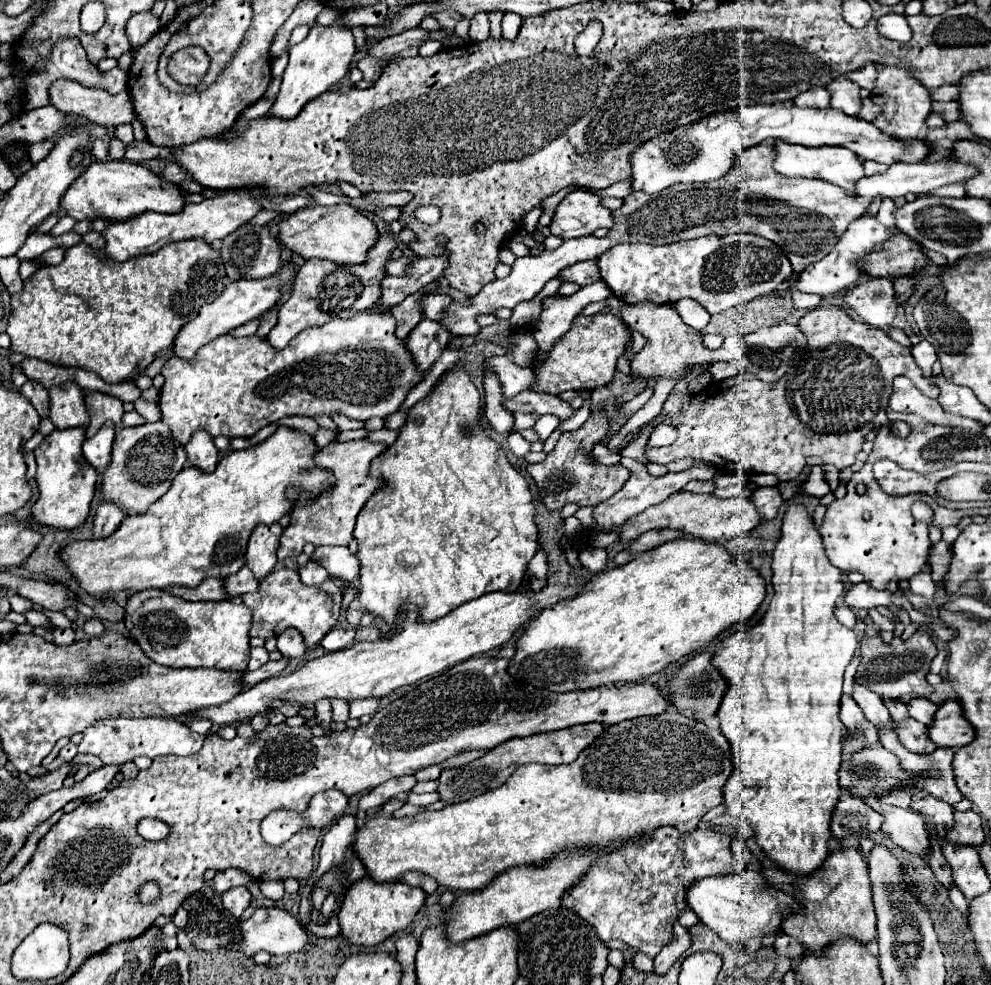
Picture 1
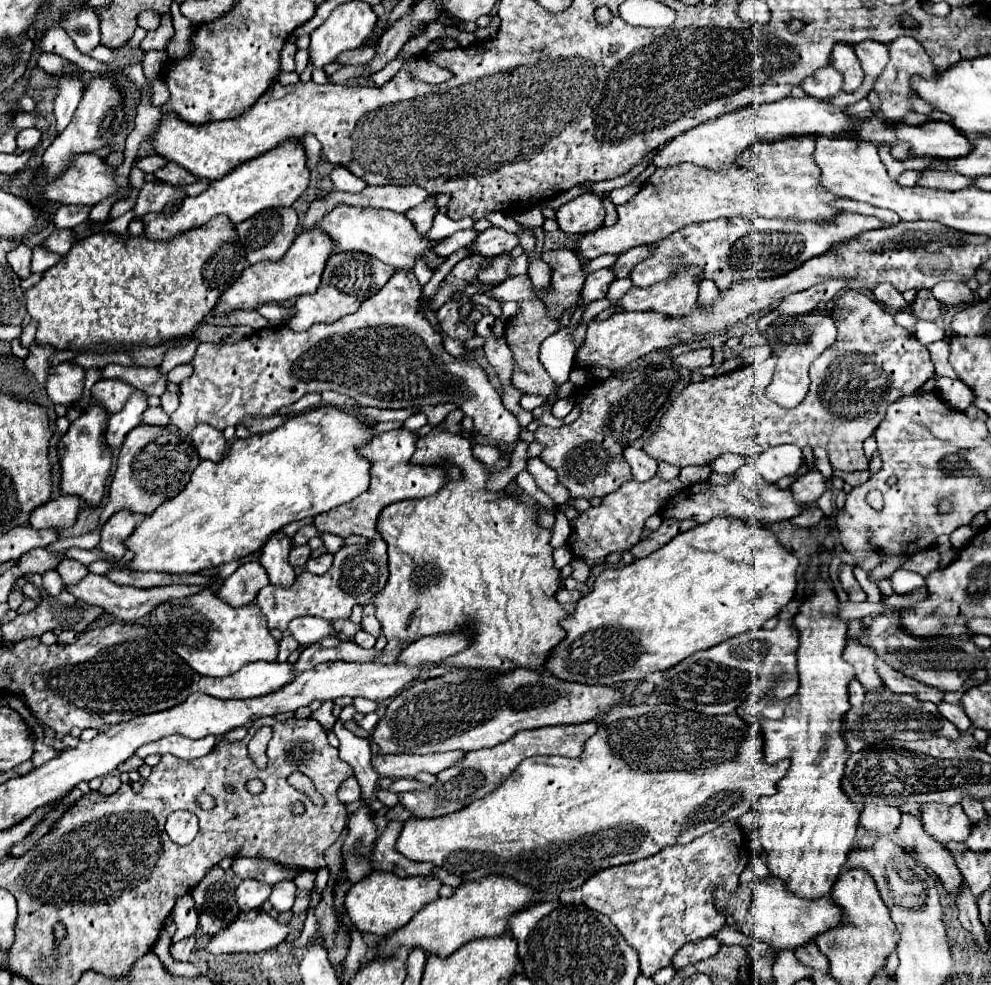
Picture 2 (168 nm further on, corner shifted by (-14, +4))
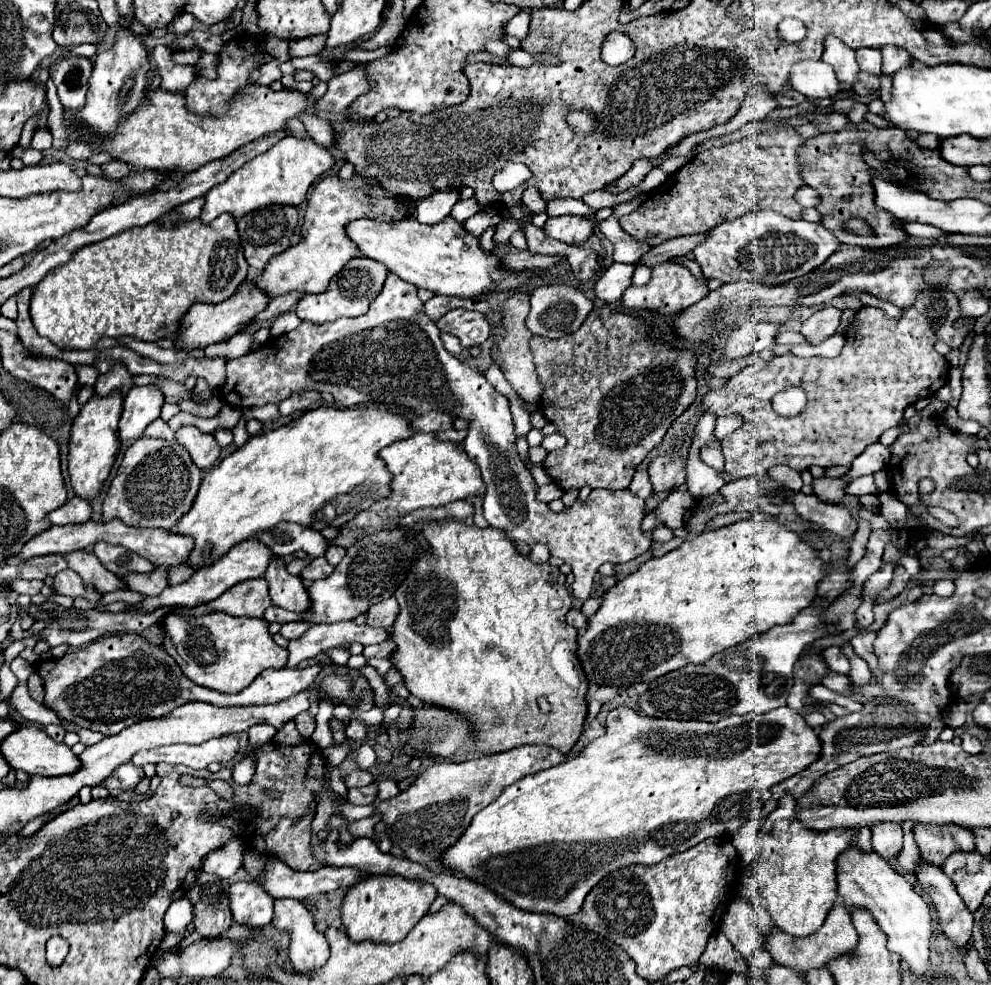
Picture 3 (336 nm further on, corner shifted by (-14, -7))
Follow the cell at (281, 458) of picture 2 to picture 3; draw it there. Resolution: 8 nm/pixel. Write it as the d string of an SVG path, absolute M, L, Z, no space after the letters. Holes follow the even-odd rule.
M317 407L305 411L301 417L291 423L271 429L259 435L253 435L243 447L225 457L219 465L215 465L205 479L201 481L201 489L191 511L175 525L175 533L191 535L195 539L195 551L191 553L193 565L211 565L219 557L223 557L233 545L255 537L259 531L269 531L277 523L299 523L311 527L315 531L323 531L327 527L341 527L351 521L357 513L371 507L371 503L391 495L391 473L387 471L379 451L395 441L411 437L411 423L389 407ZM205 543L213 543L211 559L203 557Z

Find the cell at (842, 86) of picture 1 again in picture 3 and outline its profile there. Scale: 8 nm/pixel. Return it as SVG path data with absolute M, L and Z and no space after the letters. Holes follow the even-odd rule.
M827 35L825 39L825 51L821 57L825 63L833 65L837 79L843 83L853 85L857 81L859 65L855 61L855 51L845 45L841 39L835 39L835 35Z

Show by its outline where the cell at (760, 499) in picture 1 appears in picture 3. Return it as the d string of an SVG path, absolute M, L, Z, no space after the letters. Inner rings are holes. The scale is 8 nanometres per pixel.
M843 477L815 479L813 489L815 489L815 495L821 497L821 501L825 501L825 503L841 503L841 499L847 495L847 491L845 491L847 483L843 481Z

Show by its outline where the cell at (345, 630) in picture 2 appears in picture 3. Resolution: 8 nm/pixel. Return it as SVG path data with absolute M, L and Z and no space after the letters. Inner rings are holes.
M355 621L347 623L317 623L307 629L303 639L289 641L289 661L287 667L297 667L299 661L303 659L313 659L319 653L339 647L343 641L353 643L359 641L363 645L371 643L383 643L391 637L389 629L381 627L371 627L371 625L355 625Z

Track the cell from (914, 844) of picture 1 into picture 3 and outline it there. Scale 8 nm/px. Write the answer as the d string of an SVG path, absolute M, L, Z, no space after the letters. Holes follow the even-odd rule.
M921 861L917 881L923 893L931 899L943 935L963 953L971 941L973 913L967 911L963 899L955 891L955 885L941 867Z

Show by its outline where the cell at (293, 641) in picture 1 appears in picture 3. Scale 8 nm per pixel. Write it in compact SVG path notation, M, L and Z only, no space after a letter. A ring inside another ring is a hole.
M291 621L291 623L283 623L281 625L281 635L285 637L285 639L297 639L297 637L301 637L307 629L309 629L311 625L309 623L303 623L303 621Z

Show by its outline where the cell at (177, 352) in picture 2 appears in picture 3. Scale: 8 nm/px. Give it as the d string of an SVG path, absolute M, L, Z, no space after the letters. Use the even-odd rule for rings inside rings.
M291 291L291 293L287 293L287 295L281 295L281 297L271 299L269 305L267 305L267 309L265 309L261 315L257 315L252 323L267 321L267 319L275 319L277 315L289 311L289 309L291 309L291 307L293 307L301 297L303 297L303 295L305 295L303 291Z

